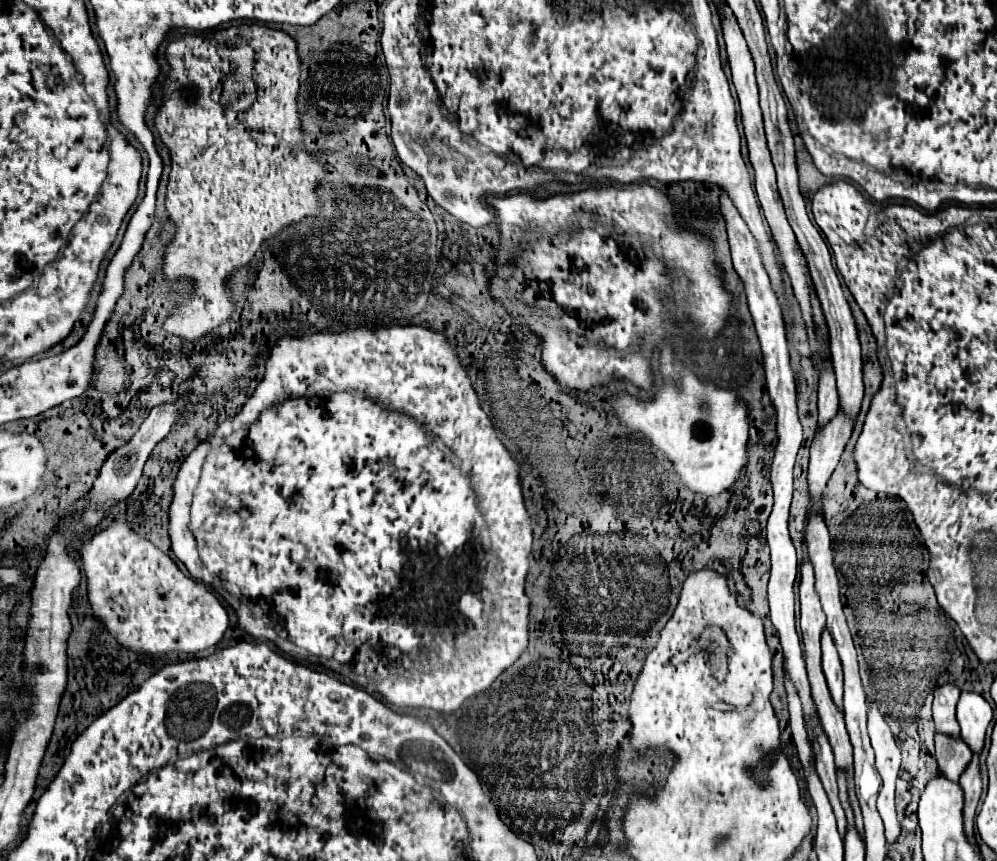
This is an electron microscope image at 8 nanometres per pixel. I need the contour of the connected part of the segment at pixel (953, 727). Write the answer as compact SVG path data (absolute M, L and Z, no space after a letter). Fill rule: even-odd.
M945 683L935 689L933 699L933 719L939 733L959 735L959 723L955 717L955 705L959 701L959 687L953 683Z

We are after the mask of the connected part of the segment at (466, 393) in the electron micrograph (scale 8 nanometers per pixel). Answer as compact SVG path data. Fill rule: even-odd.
M391 325L391 327L385 327L385 329L375 329L375 331L365 331L365 329L357 329L357 331L343 331L343 333L315 333L315 335L307 335L307 337L283 337L283 339L279 339L279 341L277 341L277 345L275 345L275 347L273 347L273 349L271 349L271 357L269 357L269 359L267 359L267 371L265 371L265 379L263 379L263 381L261 381L261 383L259 383L259 387L257 387L257 391L254 391L254 392L253 392L253 394L252 394L252 395L251 395L251 396L250 396L250 397L249 397L249 401L247 401L247 403L245 403L245 407L243 407L243 411L240 411L240 413L238 413L238 414L237 414L237 415L236 415L236 416L235 416L235 417L234 417L234 418L232 418L232 419L228 419L228 420L226 420L226 421L225 421L225 423L221 423L221 425L219 425L219 427L217 427L217 431L215 431L215 433L213 433L213 435L211 435L211 437L209 437L209 439L207 439L207 441L203 441L203 443L199 443L199 445L197 445L197 449L195 449L195 451L193 451L193 453L191 453L191 455L189 455L189 457L187 457L187 459L185 459L185 461L183 461L183 463L181 463L181 469L179 469L179 475L177 475L177 479L175 479L175 495L173 495L173 503L171 503L171 509L169 509L169 535L171 535L171 549L173 549L173 553L175 553L175 557L177 557L177 559L179 559L179 561L181 561L181 563L183 563L183 565L185 565L185 567L187 567L187 569L189 569L189 573L191 573L191 577L193 577L193 579L199 579L199 581L207 581L207 583L209 583L209 585L213 585L213 582L216 582L216 581L220 581L220 580L221 580L221 583L223 583L223 585L221 585L221 583L217 583L217 587L213 587L213 589L215 589L215 591L217 591L217 593L221 593L221 595L223 595L223 597L225 597L225 599L227 599L227 601L229 601L229 605L231 605L231 607L233 607L233 609L235 609L235 611L236 611L236 612L237 612L237 616L238 616L238 621L237 621L237 626L238 626L238 627L239 627L239 628L241 628L241 629L243 629L243 630L244 630L244 631L245 631L245 632L246 632L246 633L248 633L248 634L249 634L249 635L251 635L251 637L252 637L252 638L253 638L253 639L257 639L257 638L258 638L258 628L259 628L259 631L260 631L260 630L261 630L261 629L265 629L265 628L271 628L271 627L273 627L273 629L275 629L275 631L277 631L277 633L279 633L279 635L283 635L283 637L285 637L285 639L287 639L287 641L285 641L285 643L293 643L293 645L295 645L295 647L297 647L297 649L303 649L303 651L305 651L305 653L309 653L309 655L315 655L315 657L325 657L325 659L335 659L335 661L339 661L339 663L341 663L341 665L351 665L351 669L349 669L349 671L343 671L343 673L349 673L349 677L353 677L353 679L355 679L355 675L361 675L361 677L367 677L367 679L371 679L371 681L373 681L373 683L371 683L371 681L365 681L365 685L367 685L367 687L369 687L369 689L375 689L375 691L377 691L377 693L381 693L381 695L383 695L383 697L385 697L385 699L387 699L387 701L389 701L389 703L393 703L393 705L397 705L397 707L429 707L429 709L435 709L435 711L445 711L445 713L451 713L451 711L455 711L455 709L459 709L459 707L461 707L461 703L463 703L463 701L465 701L465 699L467 699L467 697L471 697L471 695L475 695L475 693L481 693L481 691L485 691L485 689L487 689L487 687L489 687L489 685L491 685L491 683L493 683L493 681L495 681L495 679L497 679L497 677L499 677L499 675L501 675L501 673L503 673L503 671L505 671L505 669L507 669L507 667L509 667L509 665L513 665L513 663L515 663L515 659L517 659L517 657L519 657L519 655L521 655L521 653L523 653L523 649L525 649L525 647L527 647L527 637L529 637L529 633L527 633L527 623L529 623L529 619L527 619L527 615L529 615L529 599L527 599L527 595L525 595L525 591L523 591L523 589L525 589L525 575L527 575L527 569L529 569L529 555L531 555L531 541L533 541L533 531L531 531L531 523L529 523L529 517L527 517L527 511L525 511L525 505L523 505L523 495L521 495L521 481L519 481L519 467L517 467L517 463L515 463L515 459L513 459L513 457L511 457L511 455L509 455L509 451L507 451L507 449L505 449L505 447L503 447L503 445L501 445L501 441L499 441L499 439L497 439L497 435L495 435L495 431L493 431L493 423L491 423L491 419L489 419L489 417L487 417L487 413L485 413L485 411L483 411L483 409L481 409L481 401L479 401L479 397L477 397L477 393L475 393L475 391L473 391L473 387L471 387L471 381L469 381L469 377L467 377L467 373L465 373L465 369L463 369L463 367L461 367L461 361L459 361L459 357L457 357L457 353L455 353L455 349L453 349L453 347L451 347L451 345L449 345L449 341L447 341L447 339L445 339L445 335L441 335L441 333L435 333L435 331L429 331L429 329L425 329L425 327L415 327L415 325ZM225 437L229 437L229 439L227 439L227 443L225 443L225 445L221 445L221 447L219 447L219 449L213 449L213 451L211 451L211 447L217 447L217 445L219 445L219 443L221 443L221 441L223 441L223 439L225 439Z

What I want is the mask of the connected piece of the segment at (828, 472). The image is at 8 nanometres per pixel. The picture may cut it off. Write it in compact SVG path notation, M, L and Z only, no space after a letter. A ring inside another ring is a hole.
M837 413L833 423L829 423L825 431L819 431L815 435L815 441L811 445L809 471L807 471L809 507L807 507L805 523L811 521L811 517L815 515L823 515L823 491L851 437L851 429L853 423L849 423L849 419L841 419L841 413Z

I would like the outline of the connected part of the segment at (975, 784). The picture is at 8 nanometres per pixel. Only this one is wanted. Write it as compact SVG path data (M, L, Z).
M973 753L973 759L969 761L967 769L963 771L959 779L963 791L965 791L965 831L969 831L969 839L975 839L975 809L981 797L981 769L979 769L979 753Z

